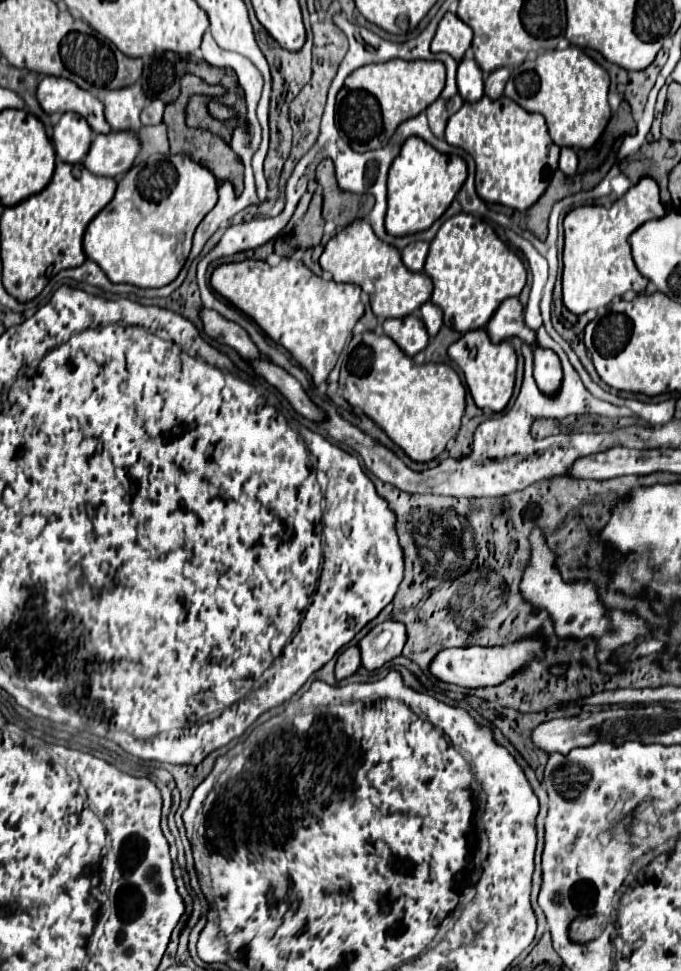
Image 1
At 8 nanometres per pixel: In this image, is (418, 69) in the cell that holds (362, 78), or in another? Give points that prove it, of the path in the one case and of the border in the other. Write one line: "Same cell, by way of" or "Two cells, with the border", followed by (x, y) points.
Same cell, by way of (375, 89), (388, 88), (399, 90)

